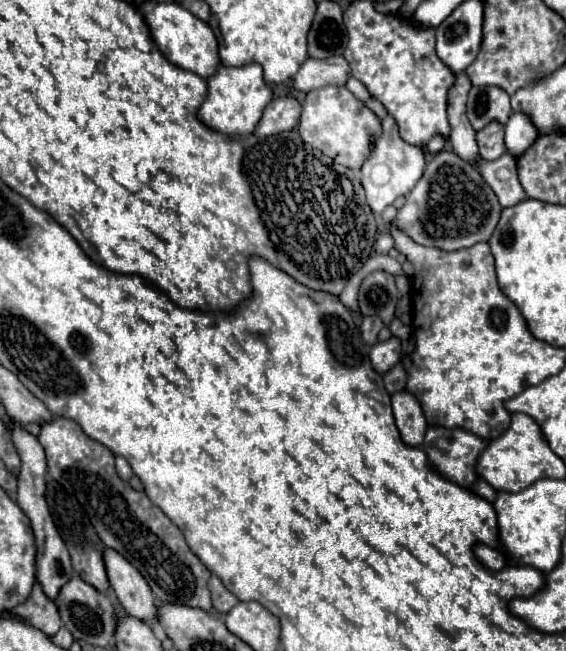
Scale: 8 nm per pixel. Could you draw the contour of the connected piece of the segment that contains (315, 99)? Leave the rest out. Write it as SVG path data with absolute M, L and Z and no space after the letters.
M326 85L306 93L298 131L304 143L312 145L322 155L334 159L334 163L344 165L348 169L360 169L370 155L370 141L376 135L380 135L382 125L378 117L362 101L358 101L346 87Z

